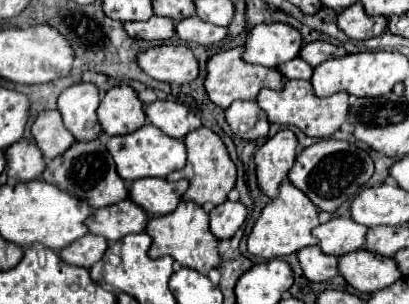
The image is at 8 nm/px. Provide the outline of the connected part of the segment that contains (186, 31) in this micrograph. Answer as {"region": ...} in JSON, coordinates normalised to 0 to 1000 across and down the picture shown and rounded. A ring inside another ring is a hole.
{"region":[[[467,53],[467,59],[452,59],[447,72],[438,72],[428,86],[428,105],[433,105],[433,125],[443,125],[452,138],[516,151],[516,145],[535,145],[540,132],[550,132],[560,112],[560,92],[521,86],[511,72],[496,72],[487,53]]]}

